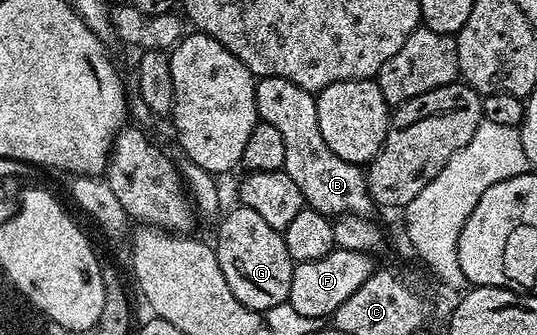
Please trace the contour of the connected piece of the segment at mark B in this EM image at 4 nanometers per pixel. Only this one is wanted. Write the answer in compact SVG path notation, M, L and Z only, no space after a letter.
M259 78L256 82L256 112L259 120L270 123L270 127L282 134L282 144L286 146L283 171L298 183L298 191L302 191L307 208L329 215L353 213L359 217L368 217L370 211L373 212L365 170L342 160L326 147L322 131L318 131L316 99L309 90L298 87L298 83L290 83L290 79Z

